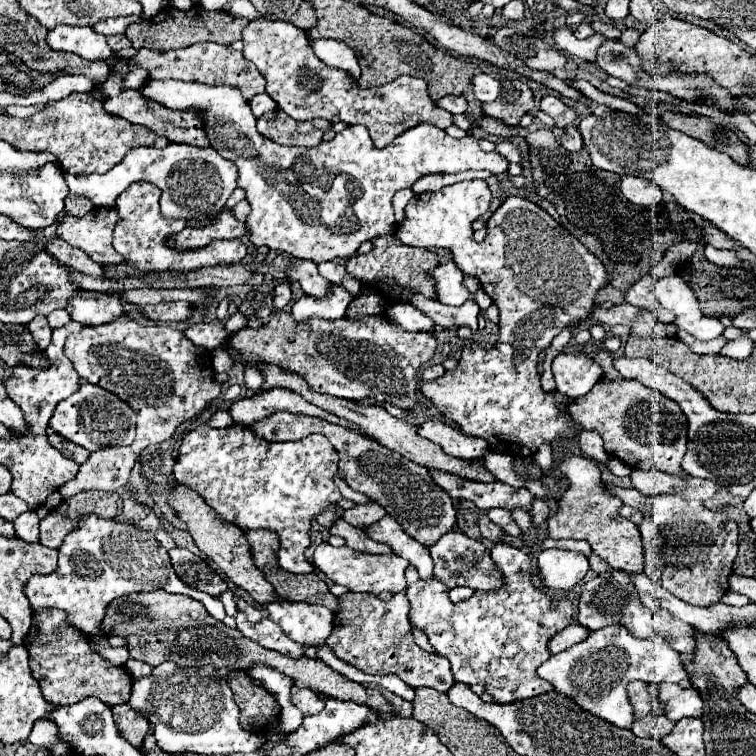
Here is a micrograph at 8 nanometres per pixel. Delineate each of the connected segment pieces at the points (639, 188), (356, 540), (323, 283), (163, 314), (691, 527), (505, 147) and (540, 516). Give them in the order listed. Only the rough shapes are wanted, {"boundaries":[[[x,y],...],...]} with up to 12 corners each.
{"boundaries":[[[623,176],[621,194],[637,206],[661,202],[661,188]],[[339,518],[331,534],[369,554],[391,554],[391,546],[371,540],[361,528]],[[311,260],[293,264],[287,274],[303,292],[325,298],[331,282]],[[187,302],[145,306],[151,320],[181,322],[191,316]],[[609,486],[643,512],[645,574],[721,601],[739,549],[723,510]],[[509,140],[497,142],[497,152],[511,164],[523,164],[523,152]],[[535,498],[531,506],[533,524],[543,524],[549,516],[545,500]]]}

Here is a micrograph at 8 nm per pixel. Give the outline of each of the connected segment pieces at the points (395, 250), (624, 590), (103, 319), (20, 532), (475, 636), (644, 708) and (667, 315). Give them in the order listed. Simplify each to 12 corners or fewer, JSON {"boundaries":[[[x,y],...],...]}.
{"boundaries":[[[395,234],[345,264],[387,304],[437,300],[439,256]],[[597,574],[581,584],[577,620],[589,630],[625,626],[657,636],[631,574]],[[103,294],[73,298],[71,320],[87,326],[129,318],[125,306]],[[29,510],[15,522],[15,534],[39,542],[39,516]],[[497,542],[499,590],[447,600],[405,570],[411,624],[455,680],[509,704],[553,690],[537,668],[571,624]],[[645,682],[629,684],[635,717],[653,712],[653,694]],[[643,276],[625,300],[661,322],[675,316],[653,294],[655,278]]]}

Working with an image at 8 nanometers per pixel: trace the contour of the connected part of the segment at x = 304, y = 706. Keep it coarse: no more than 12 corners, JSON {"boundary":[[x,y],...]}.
{"boundary":[[305,686],[291,690],[291,702],[311,716],[323,710],[325,702]]}

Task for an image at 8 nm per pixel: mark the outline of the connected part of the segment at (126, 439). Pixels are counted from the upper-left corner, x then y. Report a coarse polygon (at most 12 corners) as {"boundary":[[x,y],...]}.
{"boundary":[[81,382],[49,426],[95,452],[133,444],[137,414]]}

